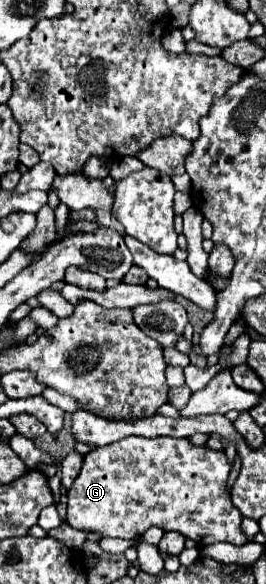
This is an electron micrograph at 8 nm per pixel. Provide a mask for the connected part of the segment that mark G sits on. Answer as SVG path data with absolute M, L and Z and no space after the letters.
M124 437L84 457L80 475L68 489L66 523L120 539L134 539L148 527L160 527L182 533L200 549L220 541L244 545L248 537L240 527L242 515L230 501L228 473L224 451L196 447L176 437Z

